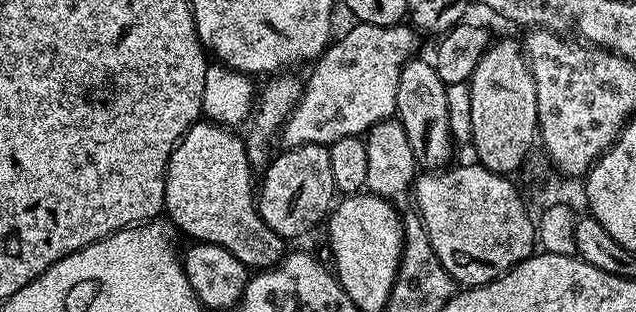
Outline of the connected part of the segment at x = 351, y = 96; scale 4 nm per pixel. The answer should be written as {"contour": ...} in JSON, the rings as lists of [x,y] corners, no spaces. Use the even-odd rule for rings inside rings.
{"contour":[[[357,22],[341,39],[338,37],[330,41],[321,57],[312,63],[313,71],[310,72],[309,79],[304,79],[301,99],[280,128],[280,145],[292,148],[314,142],[320,146],[328,146],[330,142],[338,142],[343,138],[364,135],[375,123],[392,119],[397,112],[397,77],[403,63],[418,53],[417,37],[418,31],[409,24],[376,26],[370,22]]]}

